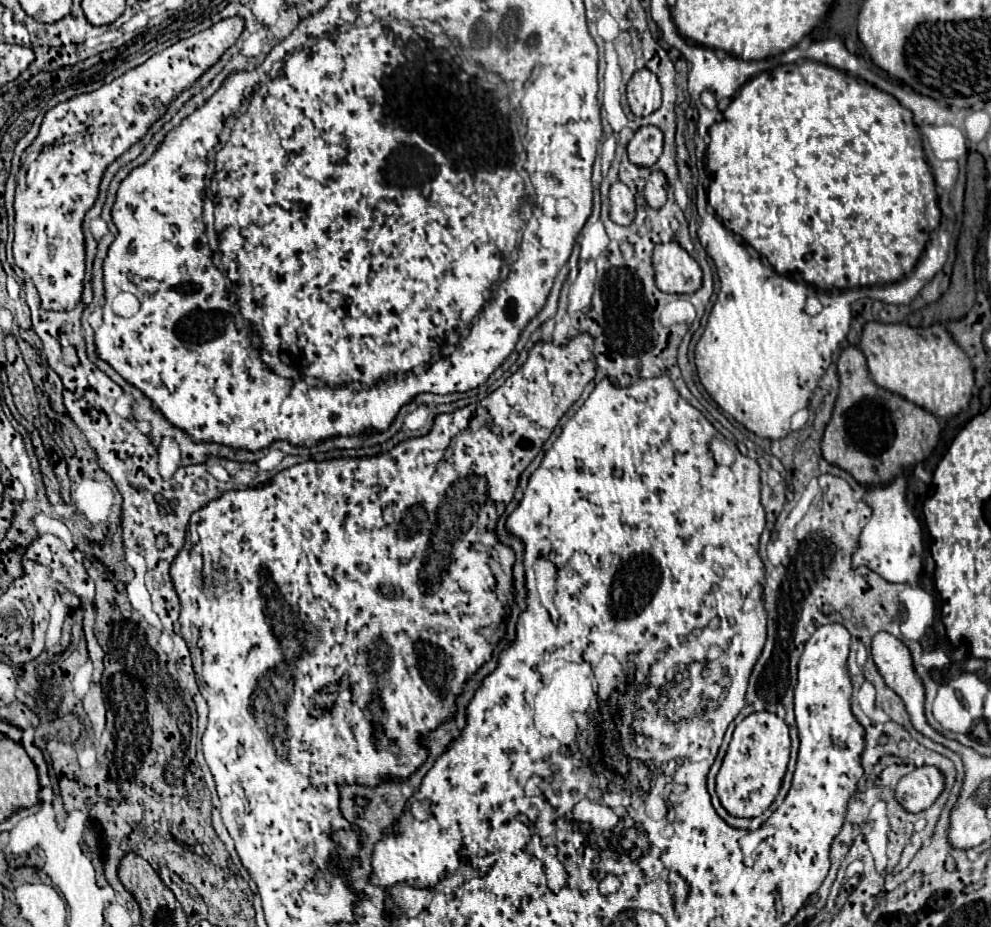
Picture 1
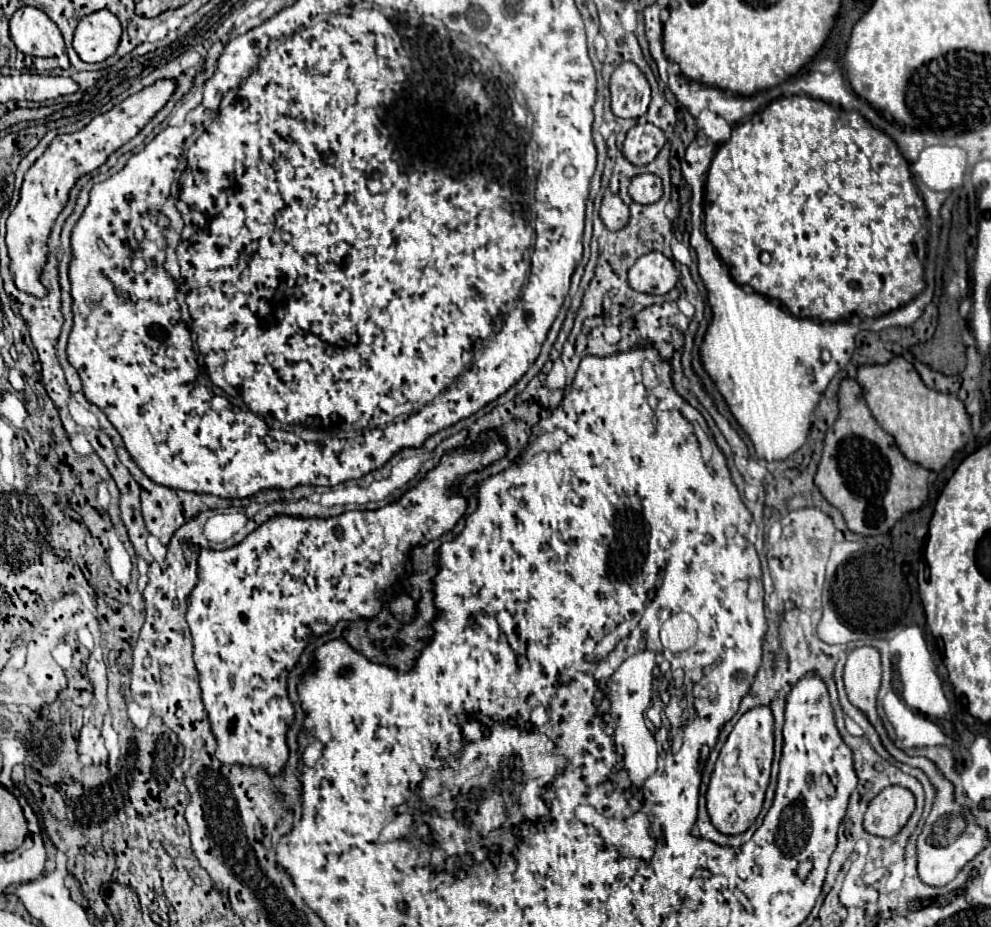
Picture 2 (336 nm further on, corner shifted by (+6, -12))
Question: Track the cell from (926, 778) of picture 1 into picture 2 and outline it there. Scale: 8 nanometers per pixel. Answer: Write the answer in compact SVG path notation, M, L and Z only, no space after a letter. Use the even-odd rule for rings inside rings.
M893 785L883 789L867 807L863 827L867 833L877 837L893 837L901 825L911 817L915 809L913 793L909 789Z

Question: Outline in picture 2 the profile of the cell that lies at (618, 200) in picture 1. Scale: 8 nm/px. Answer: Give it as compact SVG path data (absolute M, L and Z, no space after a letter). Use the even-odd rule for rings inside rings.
M607 189L603 203L601 203L601 209L599 209L599 215L601 215L601 221L605 223L607 229L619 231L629 221L629 207L621 201L621 197L617 197L615 193L611 193Z

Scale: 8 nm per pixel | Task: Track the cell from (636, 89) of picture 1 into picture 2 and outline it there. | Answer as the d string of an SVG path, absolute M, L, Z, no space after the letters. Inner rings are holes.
M631 61L621 63L609 83L611 91L611 111L617 117L641 117L647 113L651 91L645 75L639 71L639 67Z

